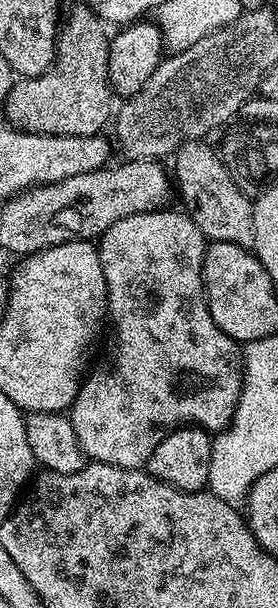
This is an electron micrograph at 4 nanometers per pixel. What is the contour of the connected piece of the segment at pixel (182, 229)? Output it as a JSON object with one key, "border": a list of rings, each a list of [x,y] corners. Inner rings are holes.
{"border":[[[158,210],[135,214],[131,218],[123,218],[115,222],[115,226],[108,228],[99,237],[99,262],[103,262],[103,278],[107,278],[107,298],[109,299],[108,319],[113,324],[113,332],[117,341],[113,344],[113,352],[105,356],[81,381],[79,394],[74,398],[73,404],[67,409],[71,426],[75,426],[75,438],[79,438],[79,446],[83,454],[90,461],[99,464],[110,464],[120,468],[144,469],[148,465],[151,454],[155,454],[155,446],[163,442],[169,432],[186,426],[204,428],[210,434],[216,434],[226,428],[233,420],[235,406],[239,402],[241,393],[241,378],[243,375],[243,352],[238,341],[232,340],[219,326],[215,326],[215,318],[211,318],[209,303],[205,297],[205,249],[207,241],[204,234],[195,226],[195,222],[184,211],[169,212]]]}

